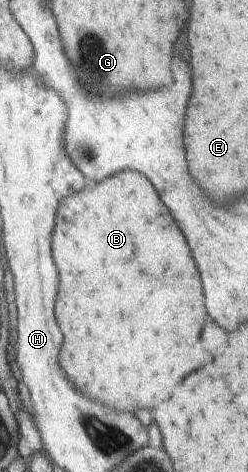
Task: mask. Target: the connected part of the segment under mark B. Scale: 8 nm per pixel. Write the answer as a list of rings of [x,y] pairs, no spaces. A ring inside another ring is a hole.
[[[119,171],[119,175],[113,175],[111,179],[105,179],[101,183],[95,183],[93,187],[85,187],[85,191],[79,191],[77,195],[67,195],[62,199],[57,210],[54,230],[52,233],[51,247],[57,271],[59,271],[60,286],[55,300],[55,319],[63,335],[61,353],[59,353],[59,367],[65,371],[67,379],[75,385],[77,391],[81,391],[85,397],[105,403],[117,411],[151,411],[151,407],[159,407],[183,379],[191,371],[199,369],[199,351],[195,351],[195,343],[199,343],[199,333],[203,331],[203,325],[207,323],[207,313],[203,305],[203,289],[199,271],[193,263],[191,251],[187,247],[187,241],[177,227],[175,219],[159,199],[153,185],[135,171]]]

